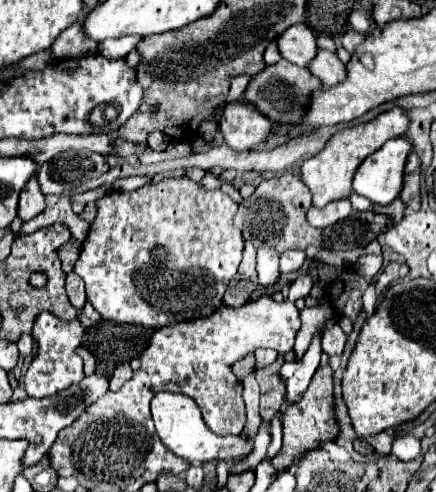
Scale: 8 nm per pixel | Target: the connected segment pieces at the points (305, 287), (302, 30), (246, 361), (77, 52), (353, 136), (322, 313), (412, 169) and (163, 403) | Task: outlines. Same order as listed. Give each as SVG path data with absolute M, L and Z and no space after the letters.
M308 274L298 277L289 289L288 300L295 302L299 298L309 295L313 287L312 277Z
M294 24L276 40L282 58L296 66L306 66L316 56L316 36L306 24Z
M250 354L244 356L242 360L238 360L238 362L232 366L232 370L234 370L234 374L236 374L238 380L242 380L248 372L252 372L252 368L254 368L254 358L252 358Z
M78 20L76 26L70 26L68 30L64 30L64 34L60 34L60 38L56 38L50 52L56 60L64 60L64 58L80 58L86 54L94 54L96 48L98 48L96 42L88 42L88 38L80 34L80 20Z
M394 106L392 110L378 114L374 120L370 120L366 124L358 124L358 126L336 132L326 142L324 150L320 150L316 156L308 158L302 164L302 170L300 170L300 178L308 184L308 188L312 192L314 206L324 208L332 200L350 196L350 192L352 192L352 176L354 176L356 168L360 166L360 162L366 156L370 156L372 152L376 152L378 148L382 148L388 140L404 136L408 132L408 128L410 128L410 118L406 116L406 110Z
M324 302L324 304L316 304L312 308L304 308L300 312L300 318L302 318L302 328L298 330L296 344L294 344L296 358L302 358L302 354L308 350L314 334L318 330L322 330L334 318L334 310L328 302Z
M410 152L404 168L404 186L400 192L400 200L408 210L420 210L420 158L414 152Z
M172 392L156 394L152 400L152 418L164 446L172 450L178 458L186 460L188 464L202 460L232 460L252 452L252 444L242 436L218 436L212 430L208 430L200 414L200 408L192 398L186 398L184 394L172 394Z

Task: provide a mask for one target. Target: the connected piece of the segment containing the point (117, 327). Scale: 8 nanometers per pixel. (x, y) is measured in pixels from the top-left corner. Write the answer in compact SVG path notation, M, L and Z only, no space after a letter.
M102 320L94 328L86 330L82 346L94 352L98 364L96 374L112 378L112 372L118 364L138 358L148 346L154 330L142 326L126 326Z

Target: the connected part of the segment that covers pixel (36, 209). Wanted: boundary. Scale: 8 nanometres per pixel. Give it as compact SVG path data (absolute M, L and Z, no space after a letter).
M36 174L26 182L26 186L20 192L20 204L18 204L18 218L28 222L36 214L40 214L46 208L46 196L40 192L40 184Z

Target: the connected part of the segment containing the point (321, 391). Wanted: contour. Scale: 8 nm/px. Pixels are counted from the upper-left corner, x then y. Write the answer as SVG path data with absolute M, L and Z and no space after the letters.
M322 354L322 362L312 376L308 390L296 404L288 404L286 412L282 412L282 448L272 458L276 470L286 470L292 466L296 454L304 454L306 450L318 448L326 440L334 440L338 434L338 426L334 420L334 398L332 398L332 368L328 364L328 356Z

